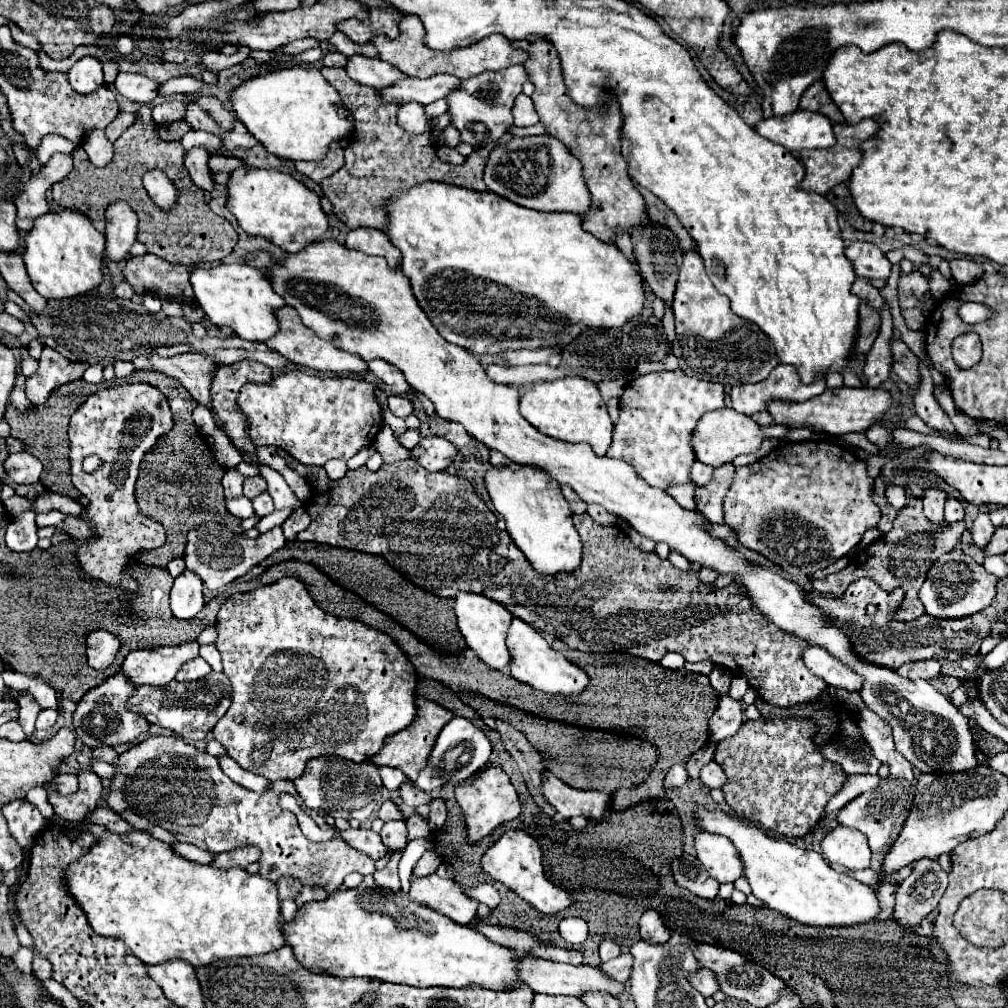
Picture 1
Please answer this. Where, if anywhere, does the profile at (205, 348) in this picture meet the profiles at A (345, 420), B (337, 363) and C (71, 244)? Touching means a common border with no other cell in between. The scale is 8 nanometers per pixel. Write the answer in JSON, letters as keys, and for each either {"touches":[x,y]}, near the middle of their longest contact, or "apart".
{"A":{"touches":[283,370]},"B":{"touches":[279,352]},"C":{"touches":[77,294]}}

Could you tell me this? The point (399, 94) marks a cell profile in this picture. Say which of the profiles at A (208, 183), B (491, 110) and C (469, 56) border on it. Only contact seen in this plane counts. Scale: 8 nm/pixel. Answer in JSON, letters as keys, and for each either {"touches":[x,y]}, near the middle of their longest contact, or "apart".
{"A":"apart","B":{"touches":[454,89]},"C":{"touches":[434,75]}}

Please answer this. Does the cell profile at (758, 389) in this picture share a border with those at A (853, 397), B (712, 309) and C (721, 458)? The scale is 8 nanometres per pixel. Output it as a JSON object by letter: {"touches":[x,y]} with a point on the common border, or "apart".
{"A":{"touches":[794,402]},"B":{"touches":[759,380]},"C":{"touches":[741,412]}}

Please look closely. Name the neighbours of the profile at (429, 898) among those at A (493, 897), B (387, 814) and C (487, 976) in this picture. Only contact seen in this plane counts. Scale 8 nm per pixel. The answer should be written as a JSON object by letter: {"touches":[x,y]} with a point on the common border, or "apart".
{"A":{"touches":[469,896]},"B":"apart","C":{"touches":[435,911]}}

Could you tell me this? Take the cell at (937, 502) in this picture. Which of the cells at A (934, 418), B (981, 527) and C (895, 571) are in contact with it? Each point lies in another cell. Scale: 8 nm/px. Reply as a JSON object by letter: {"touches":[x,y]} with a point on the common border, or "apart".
{"A":"apart","B":"apart","C":{"touches":[927,518]}}

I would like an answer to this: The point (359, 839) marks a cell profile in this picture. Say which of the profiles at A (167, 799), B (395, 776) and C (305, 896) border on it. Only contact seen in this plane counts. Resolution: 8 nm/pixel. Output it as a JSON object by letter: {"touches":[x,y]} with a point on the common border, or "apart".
{"A":{"touches":[352,846]},"B":"apart","C":"apart"}

